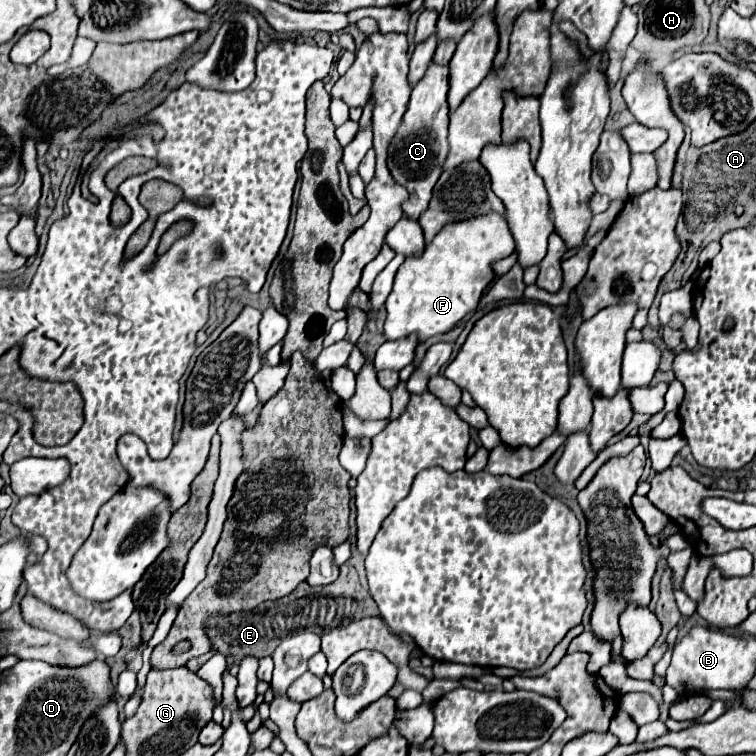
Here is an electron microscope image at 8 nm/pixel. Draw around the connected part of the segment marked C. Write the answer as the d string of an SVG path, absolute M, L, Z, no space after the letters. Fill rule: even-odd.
M432 64L428 66L424 78L412 88L408 110L402 118L400 128L396 130L388 146L388 170L392 178L408 190L408 200L404 200L402 210L410 220L418 220L420 214L428 208L432 188L442 174L442 164L448 156L448 88L450 72L448 66Z

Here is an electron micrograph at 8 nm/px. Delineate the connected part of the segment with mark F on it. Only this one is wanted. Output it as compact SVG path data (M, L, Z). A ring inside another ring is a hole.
M490 212L444 226L420 256L410 256L400 266L394 288L386 300L386 338L398 340L416 332L420 342L424 342L432 336L450 332L466 314L476 310L484 288L494 278L492 262L512 252L514 238L502 214Z

